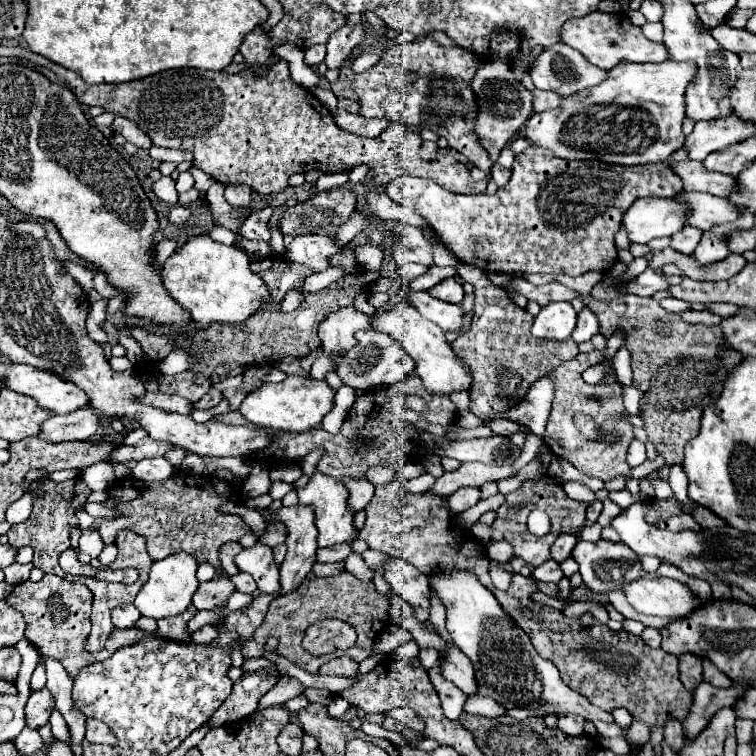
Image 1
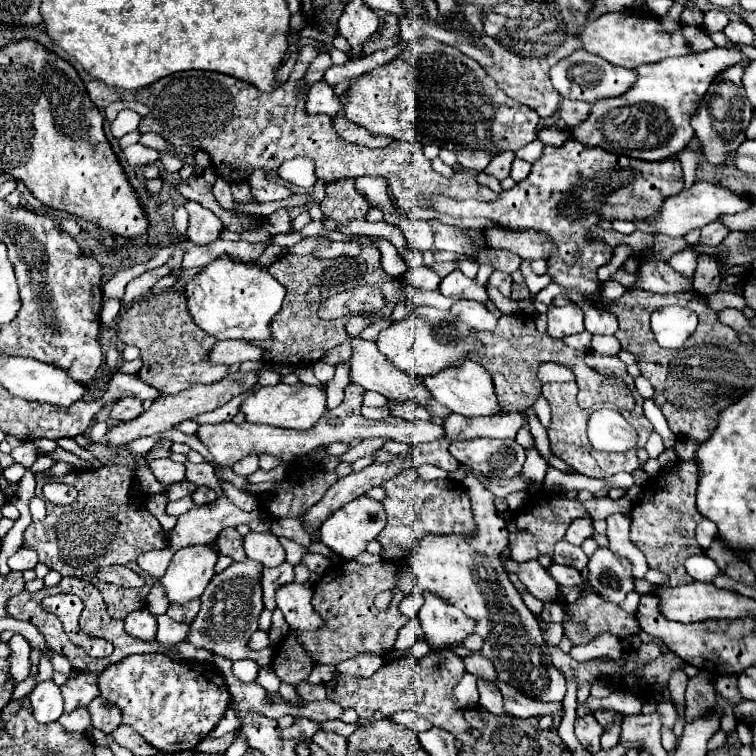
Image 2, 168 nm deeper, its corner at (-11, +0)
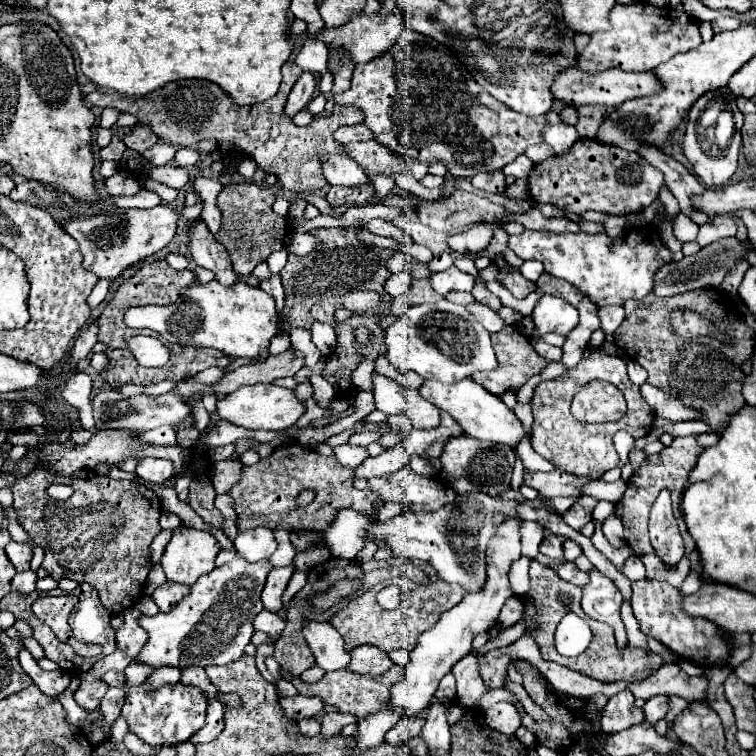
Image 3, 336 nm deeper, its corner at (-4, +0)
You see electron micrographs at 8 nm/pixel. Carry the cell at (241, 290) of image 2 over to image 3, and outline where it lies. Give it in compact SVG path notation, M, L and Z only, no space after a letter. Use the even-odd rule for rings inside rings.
M217 279L209 283L193 283L171 307L135 307L125 313L125 323L133 329L149 327L161 333L169 343L211 347L229 357L253 357L263 361L267 357L269 339L277 333L275 299L261 287L251 287L237 281L233 287L221 285Z

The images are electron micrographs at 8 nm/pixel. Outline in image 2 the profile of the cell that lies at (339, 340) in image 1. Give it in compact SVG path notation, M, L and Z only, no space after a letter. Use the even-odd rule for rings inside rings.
M360 337L352 339L352 357L350 357L350 367L352 367L352 381L362 385L364 389L368 391L376 391L380 395L384 395L390 403L394 401L410 401L414 405L420 405L420 407L426 407L428 401L432 399L432 395L426 391L426 387L422 385L420 379L412 377L412 375L406 375L406 373L400 373L376 347L376 343L368 343Z

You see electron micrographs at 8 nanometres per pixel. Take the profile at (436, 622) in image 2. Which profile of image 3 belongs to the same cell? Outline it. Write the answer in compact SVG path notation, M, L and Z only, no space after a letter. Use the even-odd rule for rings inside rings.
M519 519L503 521L487 547L487 583L485 583L485 587L479 593L465 595L465 599L459 605L441 613L441 619L431 629L427 629L425 633L419 635L417 645L411 651L411 661L405 667L405 679L399 681L391 689L391 705L395 707L395 711L375 713L375 715L369 715L367 719L357 723L359 725L359 729L357 729L357 747L359 749L381 745L385 733L395 725L397 719L401 719L405 715L421 713L429 705L443 675L447 675L459 659L469 655L473 637L489 629L489 625L497 619L503 603L513 595L513 591L509 587L507 571L509 571L509 565L519 557L521 557Z

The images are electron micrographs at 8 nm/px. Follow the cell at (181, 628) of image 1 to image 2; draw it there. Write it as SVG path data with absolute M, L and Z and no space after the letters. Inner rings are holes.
M192 599L192 601L188 601L188 603L184 603L184 605L170 605L168 607L168 615L172 617L172 619L176 619L178 623L192 623L192 619L196 617L196 613L200 611L200 599Z

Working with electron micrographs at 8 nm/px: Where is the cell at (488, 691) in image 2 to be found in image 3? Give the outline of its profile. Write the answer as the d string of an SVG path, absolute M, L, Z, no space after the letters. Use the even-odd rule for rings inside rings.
M511 703L509 705L493 705L485 711L485 723L491 729L497 729L505 735L513 735L521 727L523 717L517 711L517 707Z

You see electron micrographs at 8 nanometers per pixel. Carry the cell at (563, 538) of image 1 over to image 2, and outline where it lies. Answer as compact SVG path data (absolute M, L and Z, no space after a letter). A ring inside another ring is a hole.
M580 517L580 519L574 519L566 531L566 541L572 543L572 545L582 545L584 539L588 539L590 535L594 533L594 527L592 527L592 519L590 517Z

